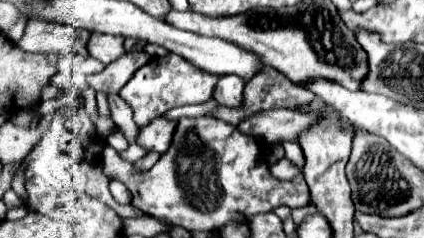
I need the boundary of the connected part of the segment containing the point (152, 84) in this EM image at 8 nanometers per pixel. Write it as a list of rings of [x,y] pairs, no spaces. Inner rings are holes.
[[[171,53],[167,57],[155,57],[147,65],[143,65],[139,71],[135,71],[133,77],[123,85],[119,95],[131,105],[135,113],[135,123],[143,127],[143,123],[151,123],[151,119],[159,117],[165,109],[209,101],[213,87],[215,87],[213,75],[203,73],[183,57]],[[155,107],[163,107],[163,109],[155,109]]]

